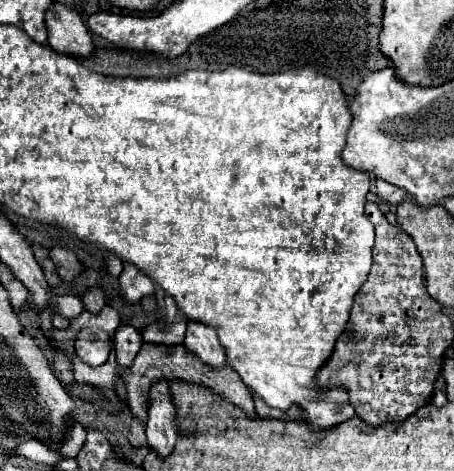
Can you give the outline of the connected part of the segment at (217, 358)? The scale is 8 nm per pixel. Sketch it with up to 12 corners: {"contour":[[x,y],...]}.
{"contour":[[189,322],[187,352],[211,368],[227,366],[215,330]]}

